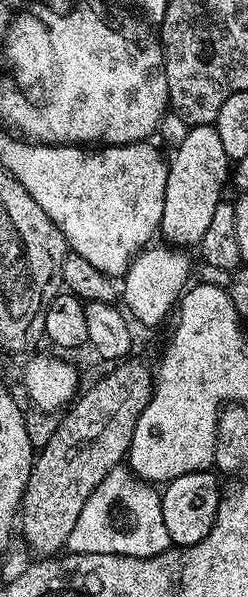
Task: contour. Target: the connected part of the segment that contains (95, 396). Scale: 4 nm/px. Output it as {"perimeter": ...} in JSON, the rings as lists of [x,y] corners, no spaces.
{"perimeter":[[[131,361],[112,365],[104,378],[97,379],[88,390],[86,387],[70,403],[68,414],[59,418],[49,444],[35,455],[17,526],[20,531],[23,529],[28,548],[40,559],[58,555],[66,547],[69,532],[73,532],[73,524],[77,524],[77,516],[81,516],[81,508],[85,508],[85,500],[89,500],[93,488],[127,457],[133,428],[155,391],[152,367]]]}

